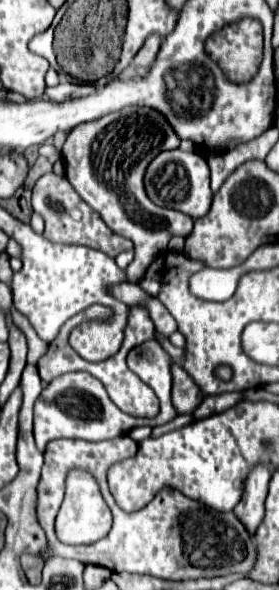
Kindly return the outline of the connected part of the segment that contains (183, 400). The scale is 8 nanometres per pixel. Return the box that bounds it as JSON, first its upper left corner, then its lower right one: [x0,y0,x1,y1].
[171,363,205,413]

